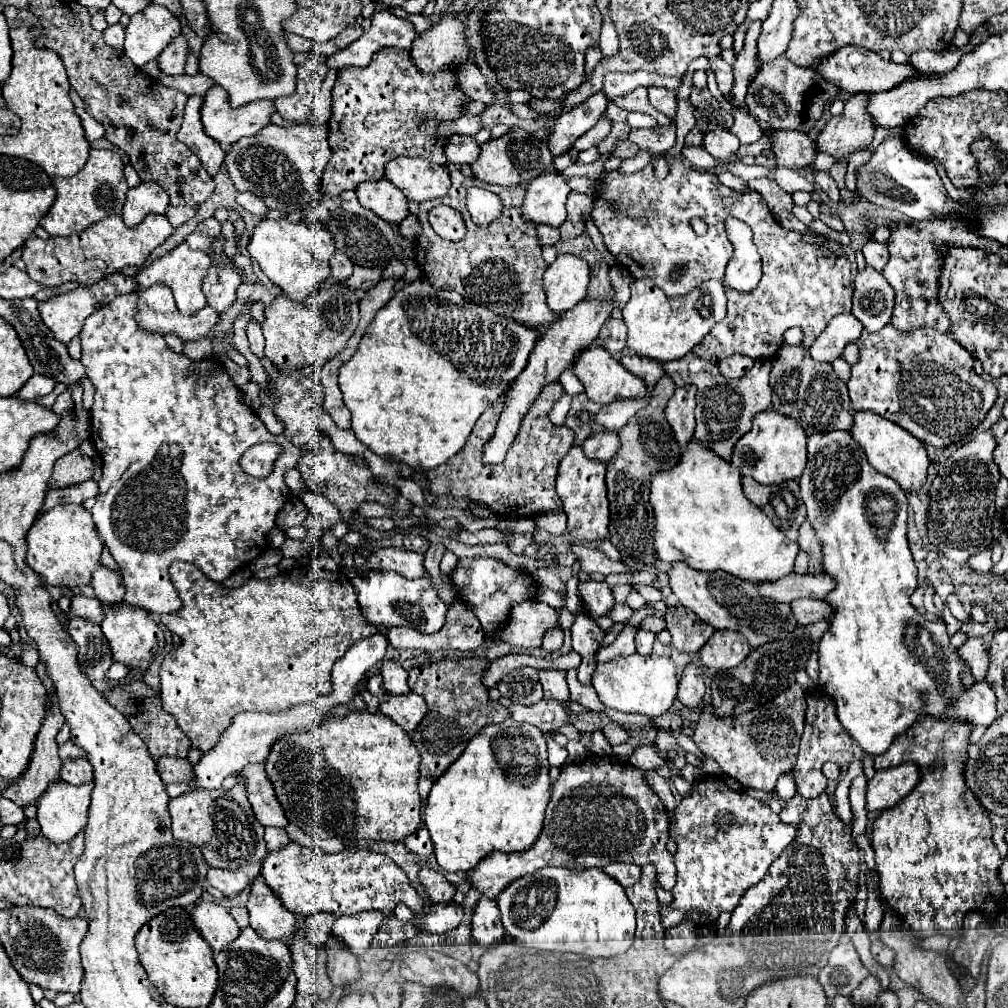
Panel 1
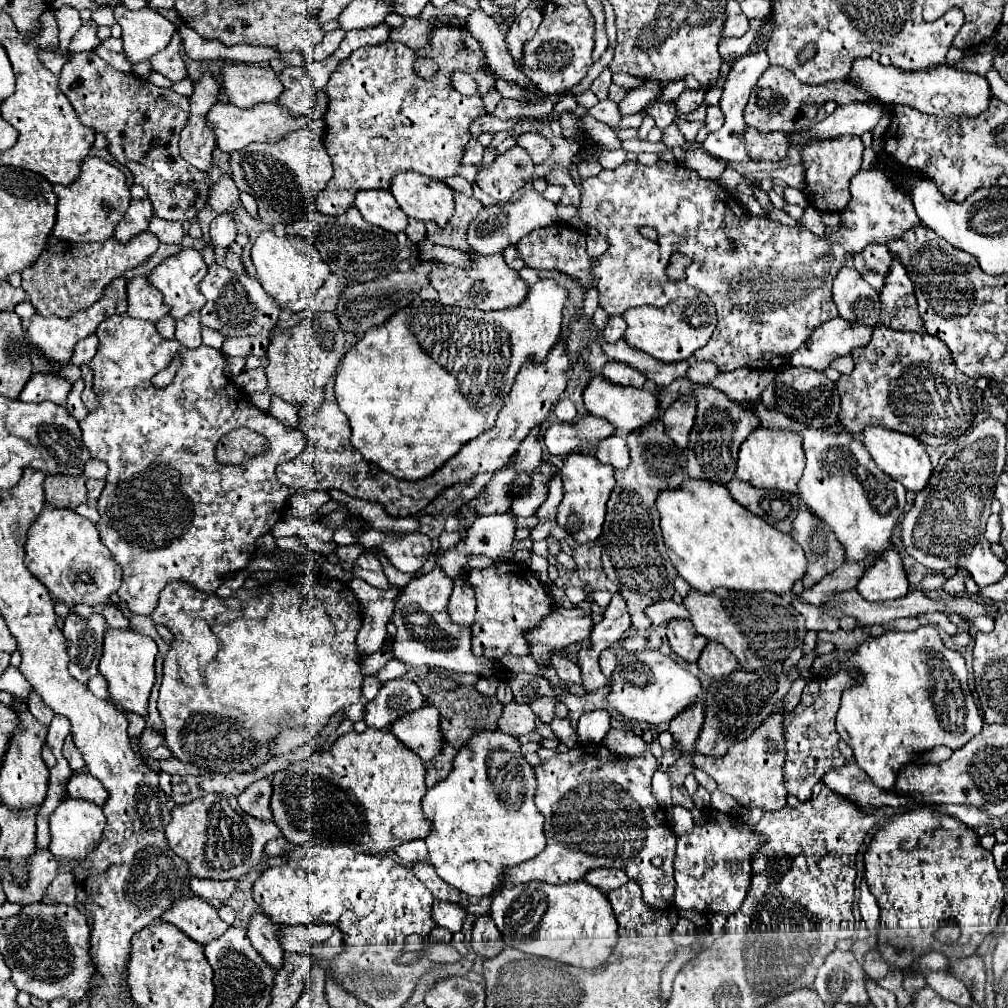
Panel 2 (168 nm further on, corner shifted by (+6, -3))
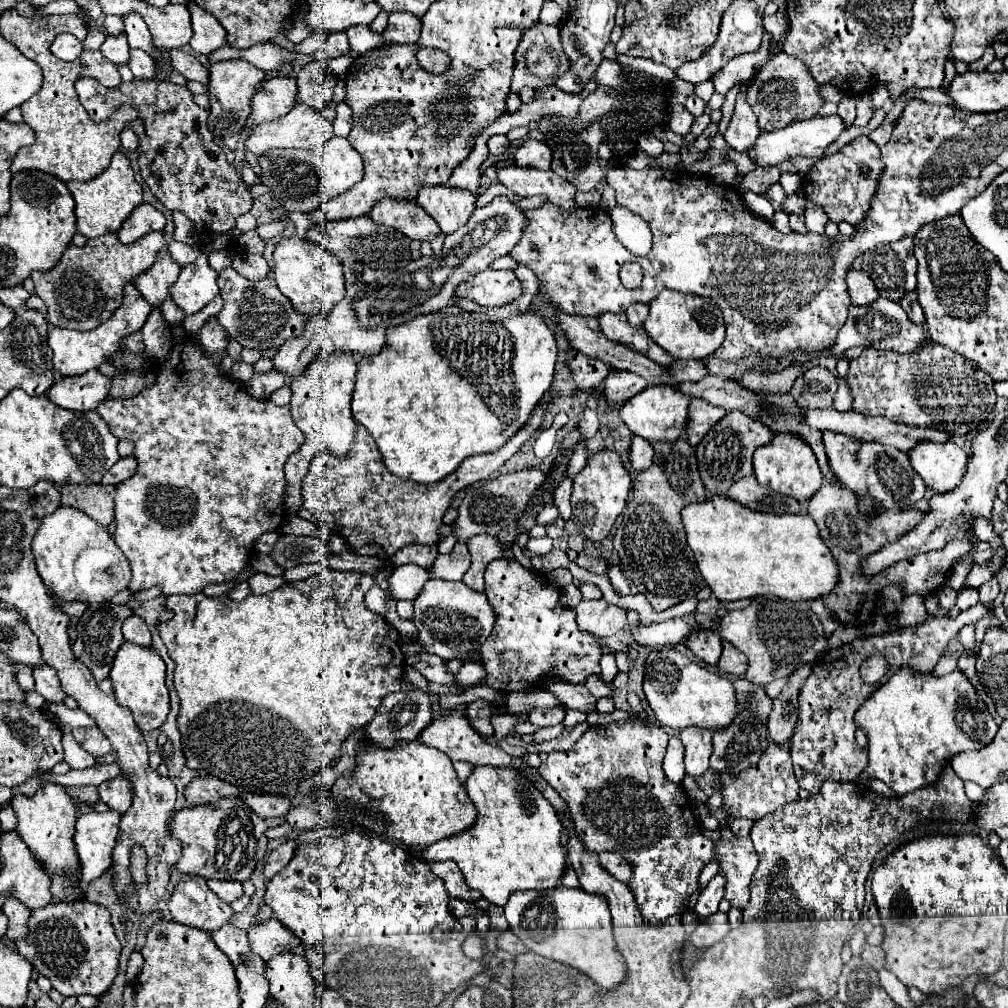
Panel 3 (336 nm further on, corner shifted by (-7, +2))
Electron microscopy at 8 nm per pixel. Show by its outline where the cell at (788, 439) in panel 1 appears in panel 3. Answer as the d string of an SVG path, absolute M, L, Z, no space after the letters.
M778 434L768 446L756 450L754 474L762 486L768 486L790 498L798 498L798 502L810 500L822 486L822 472L818 468L816 456L802 438L794 438L792 434Z

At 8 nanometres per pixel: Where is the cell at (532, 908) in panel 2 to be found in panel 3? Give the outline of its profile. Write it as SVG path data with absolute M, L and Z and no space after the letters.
M558 886L550 892L524 890L510 896L504 906L504 914L508 928L522 942L526 942L530 952L580 970L604 990L614 990L620 986L620 982L624 982L626 966L612 936L608 902L598 894L588 894L582 888L564 886Z

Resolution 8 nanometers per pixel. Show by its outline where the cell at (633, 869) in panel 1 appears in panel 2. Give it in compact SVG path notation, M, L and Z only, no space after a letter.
M603 867L603 869L591 869L591 871L585 875L585 881L591 883L591 885L595 885L597 889L601 889L603 893L607 893L607 891L619 889L619 887L625 885L629 879L627 879L627 873L621 871L621 869Z

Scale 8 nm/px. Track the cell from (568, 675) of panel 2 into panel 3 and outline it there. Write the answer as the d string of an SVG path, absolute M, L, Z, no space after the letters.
M588 678L586 680L586 688L596 696L596 698L612 698L614 696L614 692L612 692L612 688L608 688L602 680L598 680L598 678Z

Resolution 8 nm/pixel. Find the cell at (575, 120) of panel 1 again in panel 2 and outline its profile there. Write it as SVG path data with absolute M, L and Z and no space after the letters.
M521 133L517 143L527 149L527 153L531 155L535 165L541 165L543 161L547 161L553 151L551 141L543 133Z

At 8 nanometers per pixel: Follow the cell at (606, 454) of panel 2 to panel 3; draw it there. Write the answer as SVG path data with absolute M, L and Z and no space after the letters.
M636 436L632 440L632 452L630 452L630 460L632 460L632 466L638 472L644 472L648 466L652 466L654 462L654 448L650 442L646 442L644 438Z

